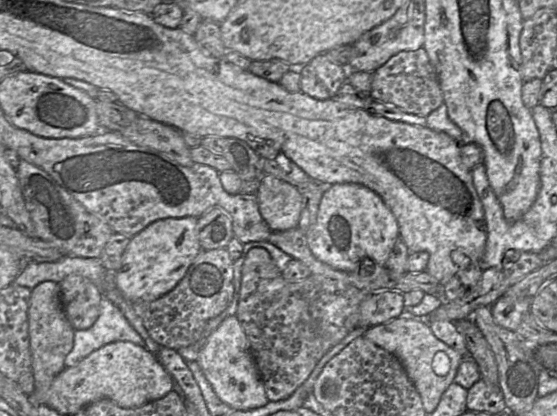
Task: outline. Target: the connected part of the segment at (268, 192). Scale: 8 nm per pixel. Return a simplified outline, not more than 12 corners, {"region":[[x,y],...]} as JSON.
{"region":[[265,175],[256,194],[272,232],[298,226],[303,197]]}

